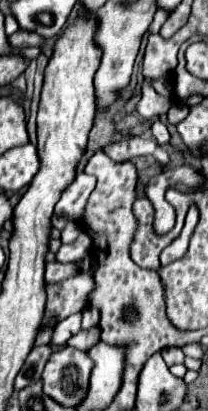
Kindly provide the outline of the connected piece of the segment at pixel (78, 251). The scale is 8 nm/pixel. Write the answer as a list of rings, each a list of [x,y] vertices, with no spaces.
[[[80,233],[80,237],[74,243],[60,247],[60,251],[56,253],[56,259],[62,261],[62,263],[80,261],[82,257],[86,257],[88,251],[90,251],[90,239],[88,239],[86,233]]]

